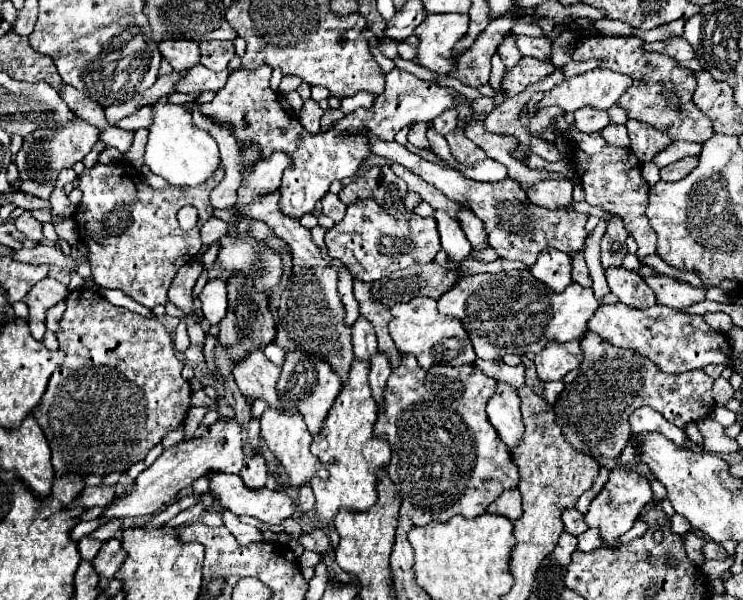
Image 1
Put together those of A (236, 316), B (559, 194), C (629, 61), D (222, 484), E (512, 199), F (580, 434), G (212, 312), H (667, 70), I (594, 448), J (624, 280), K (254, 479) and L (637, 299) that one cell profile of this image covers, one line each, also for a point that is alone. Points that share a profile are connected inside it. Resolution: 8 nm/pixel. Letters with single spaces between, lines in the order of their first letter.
A
B
C H
D
E
F I
G
J L
K

